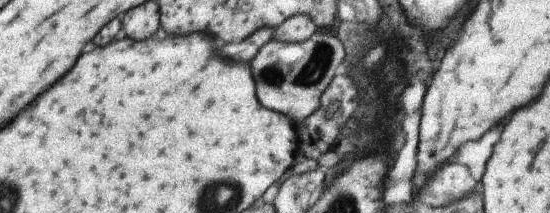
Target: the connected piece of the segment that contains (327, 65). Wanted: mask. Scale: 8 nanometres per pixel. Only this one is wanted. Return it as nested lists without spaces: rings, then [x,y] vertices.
[[[334,30],[314,32],[310,38],[296,44],[268,42],[250,62],[256,100],[264,108],[280,112],[294,122],[304,120],[318,108],[320,96],[334,75],[341,70],[342,60],[344,50]]]

